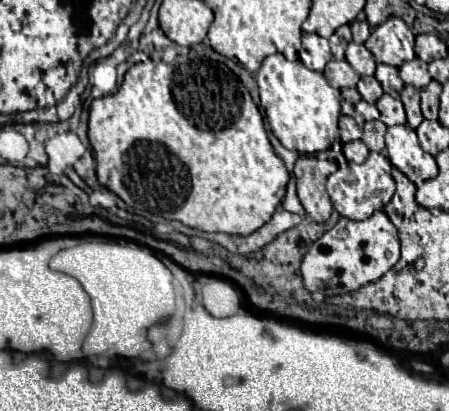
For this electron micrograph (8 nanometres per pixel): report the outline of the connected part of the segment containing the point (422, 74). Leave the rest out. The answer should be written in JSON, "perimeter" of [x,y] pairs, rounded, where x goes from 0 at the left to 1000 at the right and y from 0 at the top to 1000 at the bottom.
{"perimeter":[[[924,139],[920,148],[906,148],[889,163],[889,182],[898,192],[902,207],[920,207],[929,217],[942,217],[955,197],[960,197],[960,182],[951,173],[951,153],[938,148],[933,139]]]}

